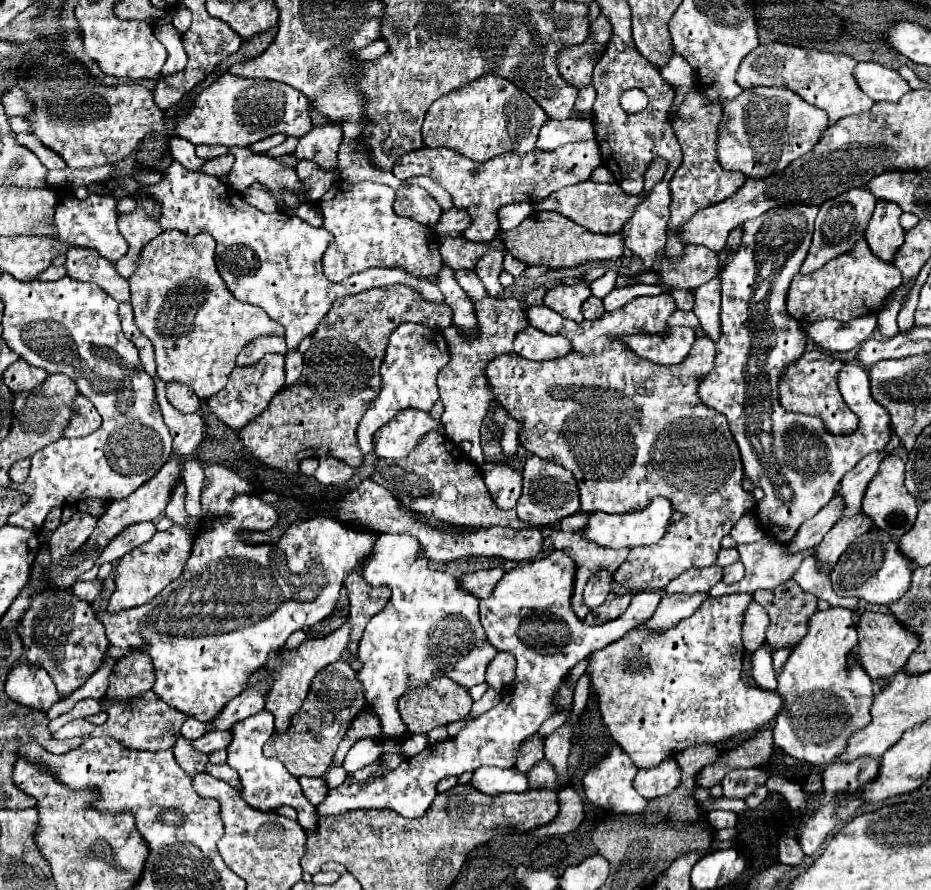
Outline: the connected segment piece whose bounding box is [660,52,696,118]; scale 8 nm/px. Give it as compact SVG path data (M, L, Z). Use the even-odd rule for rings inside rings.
M672 54L670 62L660 70L662 78L668 80L668 84L674 86L676 90L676 98L674 98L674 104L672 104L672 110L670 110L670 118L674 116L676 108L680 106L684 94L696 84L696 78L694 78L694 70L690 70L690 64L680 56L680 54Z

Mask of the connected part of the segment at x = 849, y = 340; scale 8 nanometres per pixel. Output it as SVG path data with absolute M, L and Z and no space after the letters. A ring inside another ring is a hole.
M862 316L856 322L840 324L838 320L800 322L802 332L820 348L830 352L846 352L868 340L876 326L876 316Z

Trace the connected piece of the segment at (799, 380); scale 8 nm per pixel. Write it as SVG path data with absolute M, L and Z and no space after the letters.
M812 350L804 352L798 360L790 362L784 370L778 386L780 404L790 412L804 412L810 416L818 416L824 420L826 428L834 434L852 434L858 428L858 416L844 404L842 394L838 390L838 372L842 368L842 360L836 360L828 352Z

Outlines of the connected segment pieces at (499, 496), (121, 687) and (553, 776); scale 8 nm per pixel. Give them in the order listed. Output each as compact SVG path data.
M484 462L482 476L488 486L492 500L502 510L516 506L516 500L522 492L522 472L510 462Z
M130 650L122 656L112 674L106 690L106 700L128 702L142 692L154 686L154 664L152 658L144 650Z
M544 758L540 760L530 772L528 772L530 788L548 788L548 790L560 790L560 776L554 770L554 766Z

